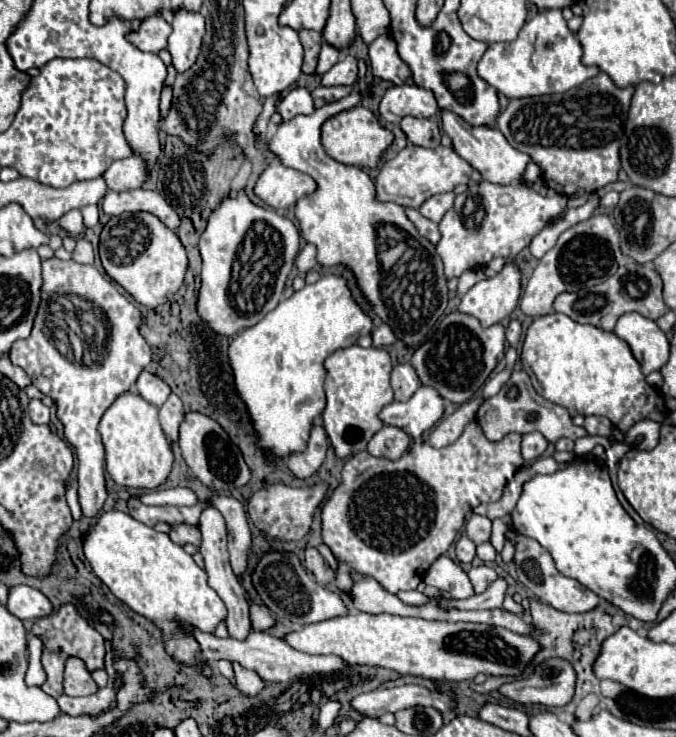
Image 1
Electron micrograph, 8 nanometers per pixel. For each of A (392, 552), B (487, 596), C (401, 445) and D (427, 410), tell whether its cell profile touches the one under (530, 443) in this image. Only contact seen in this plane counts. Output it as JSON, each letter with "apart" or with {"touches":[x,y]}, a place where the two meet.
{"A":{"touches":[520,450]},"B":"apart","C":"apart","D":"apart"}

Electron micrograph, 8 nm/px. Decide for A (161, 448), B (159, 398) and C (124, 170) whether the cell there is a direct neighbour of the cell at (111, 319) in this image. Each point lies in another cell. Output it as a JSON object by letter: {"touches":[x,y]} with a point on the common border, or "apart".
{"A":{"touches":[100,433]},"B":{"touches":[137,378]},"C":"apart"}

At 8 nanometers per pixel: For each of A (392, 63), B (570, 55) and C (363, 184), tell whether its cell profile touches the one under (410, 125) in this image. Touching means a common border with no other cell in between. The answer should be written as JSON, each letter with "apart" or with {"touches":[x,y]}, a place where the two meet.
{"A":"apart","B":"apart","C":"apart"}

